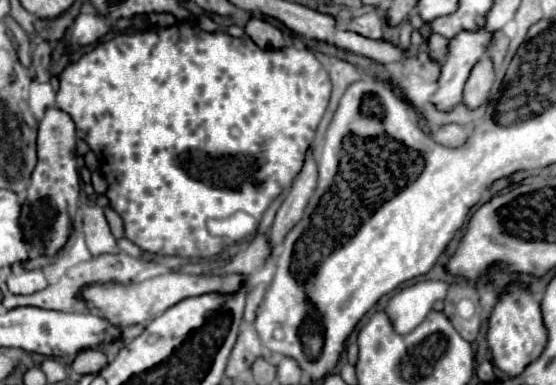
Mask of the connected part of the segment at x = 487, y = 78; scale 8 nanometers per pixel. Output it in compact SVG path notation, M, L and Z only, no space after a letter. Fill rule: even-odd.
M484 54L476 62L476 66L472 68L470 78L468 78L466 86L464 86L464 104L468 108L478 108L480 104L484 104L490 90L492 90L494 78L496 78L494 62L492 62L492 58L488 54Z

